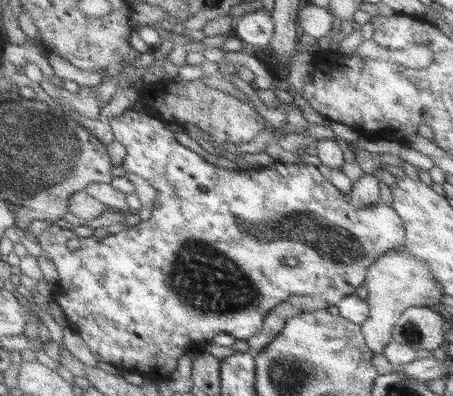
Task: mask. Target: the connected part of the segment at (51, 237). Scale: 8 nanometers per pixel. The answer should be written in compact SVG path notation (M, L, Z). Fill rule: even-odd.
M127 110L121 116L109 119L110 126L114 133L114 139L120 142L126 149L126 156L121 165L127 172L135 173L147 181L156 191L157 197L151 208L152 217L145 221L140 221L137 225L127 227L117 235L108 235L103 239L96 240L95 237L76 237L80 246L76 250L67 247L67 243L75 235L70 235L69 230L48 225L45 230L37 236L39 246L53 261L58 271L58 281L55 285L53 299L63 309L69 327L77 332L88 346L91 354L97 361L105 361L114 367L134 370L139 372L144 378L153 378L156 380L168 380L170 373L177 369L179 359L185 355L186 351L200 351L201 347L212 341L215 335L219 333L229 334L237 340L248 342L249 339L257 336L264 327L264 321L275 307L280 306L283 302L288 301L290 297L307 295L320 295L324 301L330 305L337 306L338 303L357 291L366 282L366 275L369 267L376 262L382 255L401 249L404 247L406 229L402 217L389 205L380 202L371 208L355 209L351 206L349 194L345 194L319 171L316 165L311 165L306 159L305 162L296 164L284 164L275 161L268 166L252 167L248 169L225 169L209 163L195 151L189 150L187 146L179 144L174 139L174 134L164 128L164 123L151 116L149 113ZM288 257L299 259L297 267L289 267L284 264ZM215 259L227 259L229 267L215 267Z

